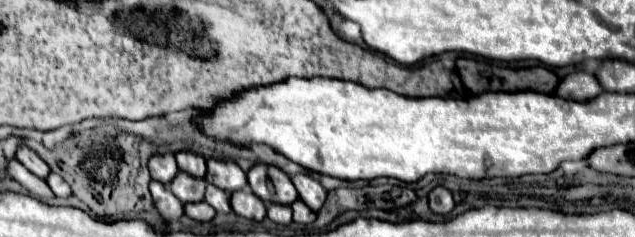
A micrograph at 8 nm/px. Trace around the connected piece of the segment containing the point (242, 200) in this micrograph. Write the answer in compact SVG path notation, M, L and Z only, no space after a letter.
M240 189L236 193L232 193L232 209L246 217L246 219L256 219L256 221L262 221L266 217L266 205L264 201L260 201L252 191L248 189Z

